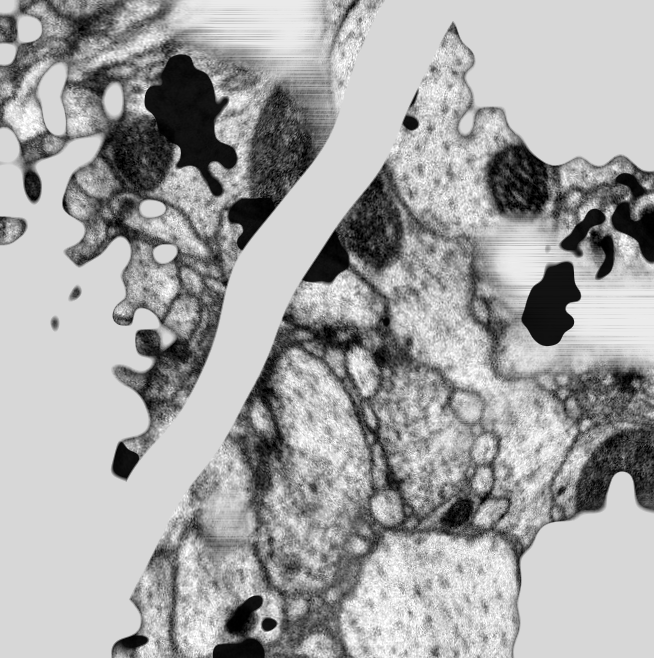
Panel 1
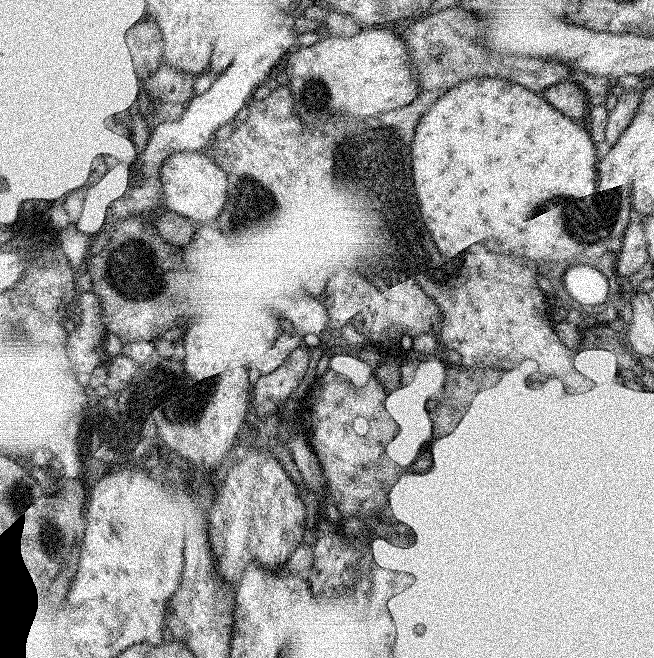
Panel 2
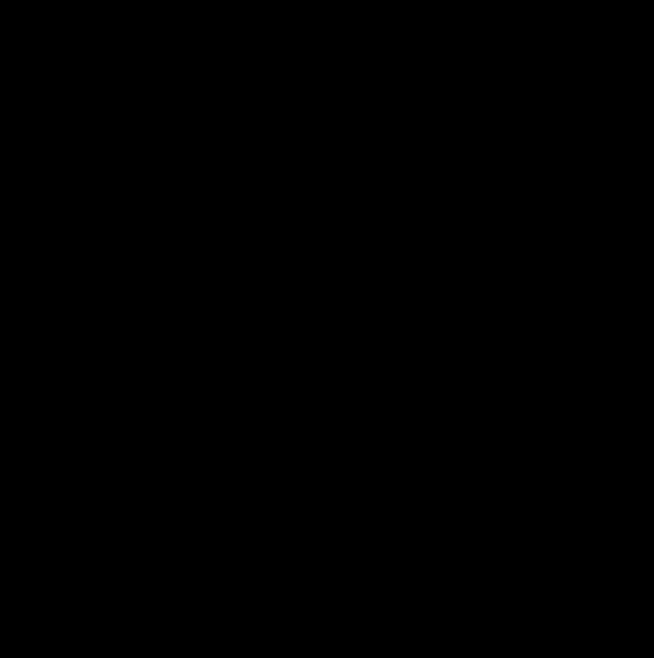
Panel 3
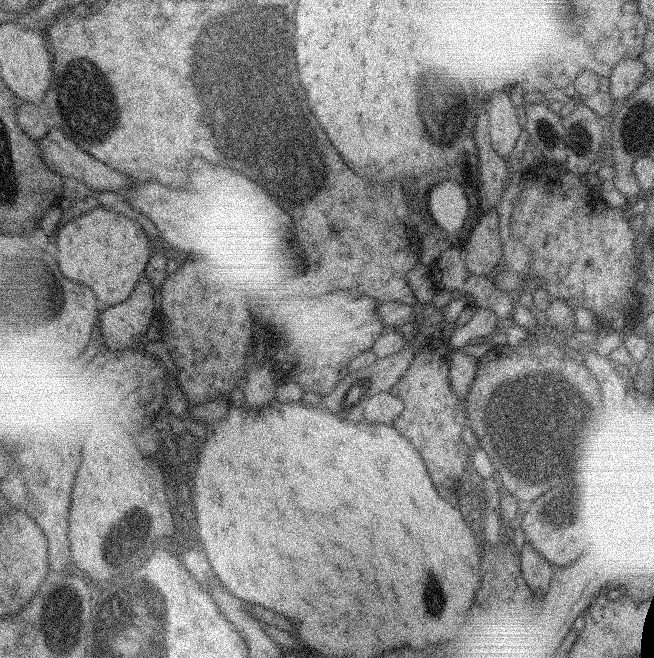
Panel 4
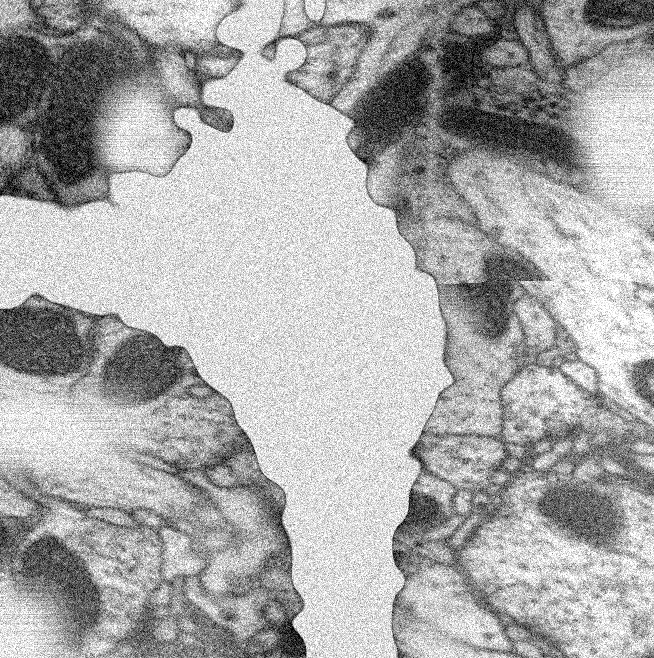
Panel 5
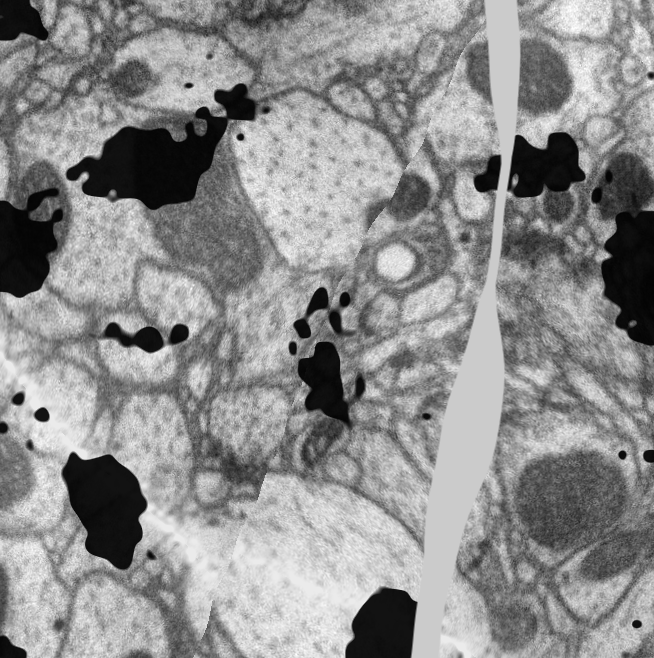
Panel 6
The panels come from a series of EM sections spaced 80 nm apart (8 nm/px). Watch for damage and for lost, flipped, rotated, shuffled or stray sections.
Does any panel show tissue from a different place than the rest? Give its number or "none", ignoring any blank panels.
5

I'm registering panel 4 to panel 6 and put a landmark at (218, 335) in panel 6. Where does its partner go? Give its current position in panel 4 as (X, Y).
(286, 231)

